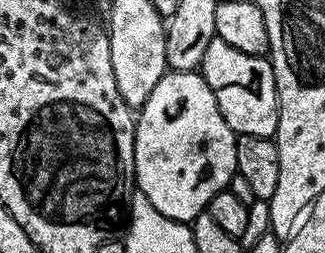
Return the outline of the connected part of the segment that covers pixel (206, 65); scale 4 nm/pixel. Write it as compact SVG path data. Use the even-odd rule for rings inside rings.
M216 37L210 40L206 56L202 56L199 73L204 75L206 84L210 84L210 92L214 92L214 100L218 100L218 108L226 124L237 136L245 134L272 138L275 135L280 107L276 101L276 77L267 57L238 52L238 48Z

